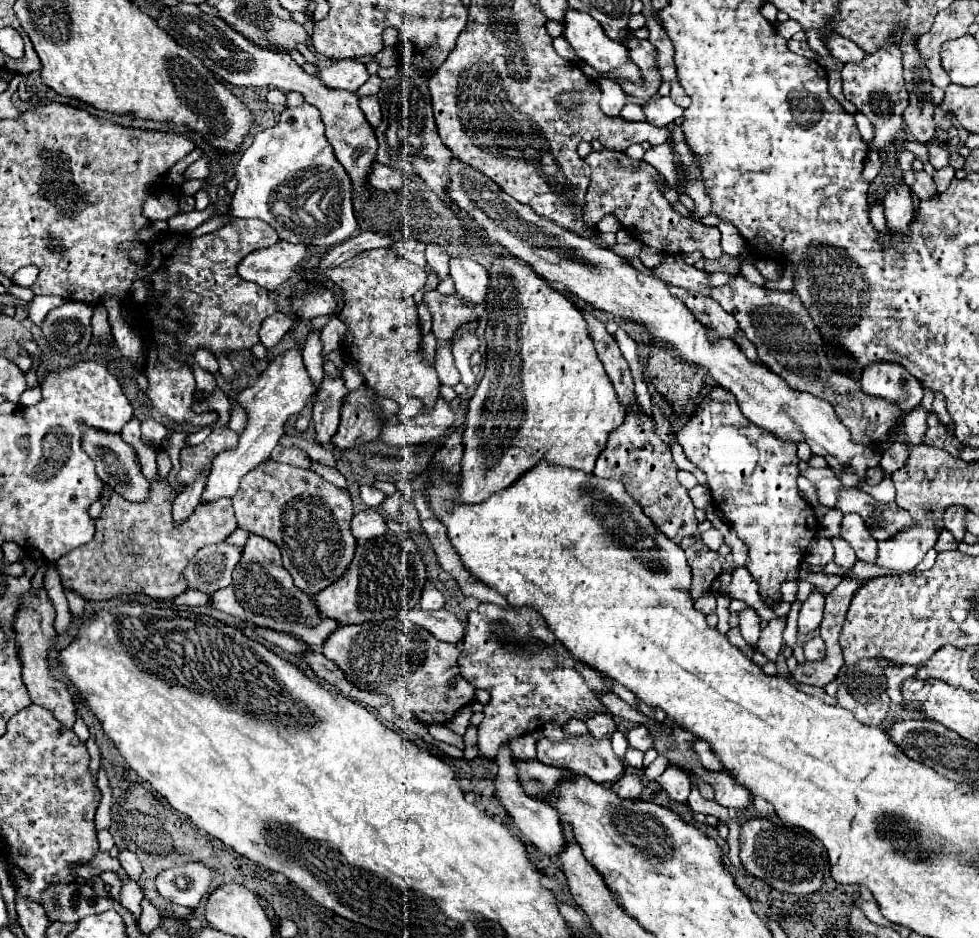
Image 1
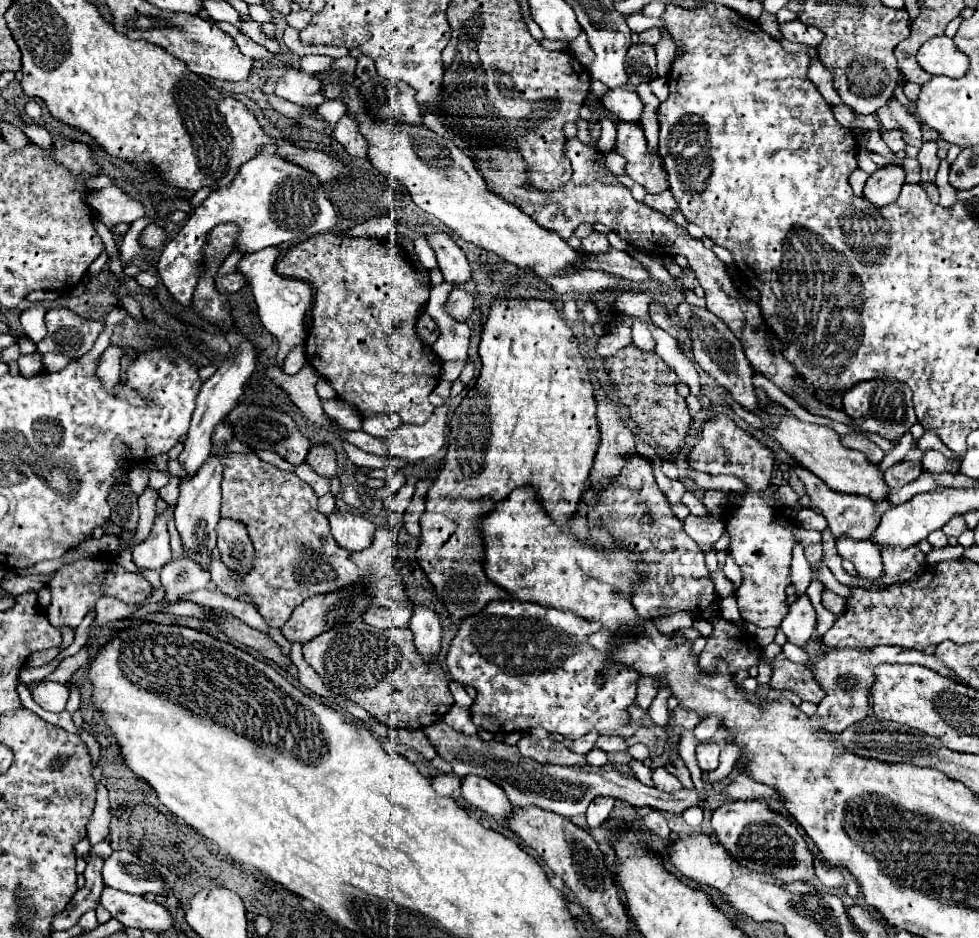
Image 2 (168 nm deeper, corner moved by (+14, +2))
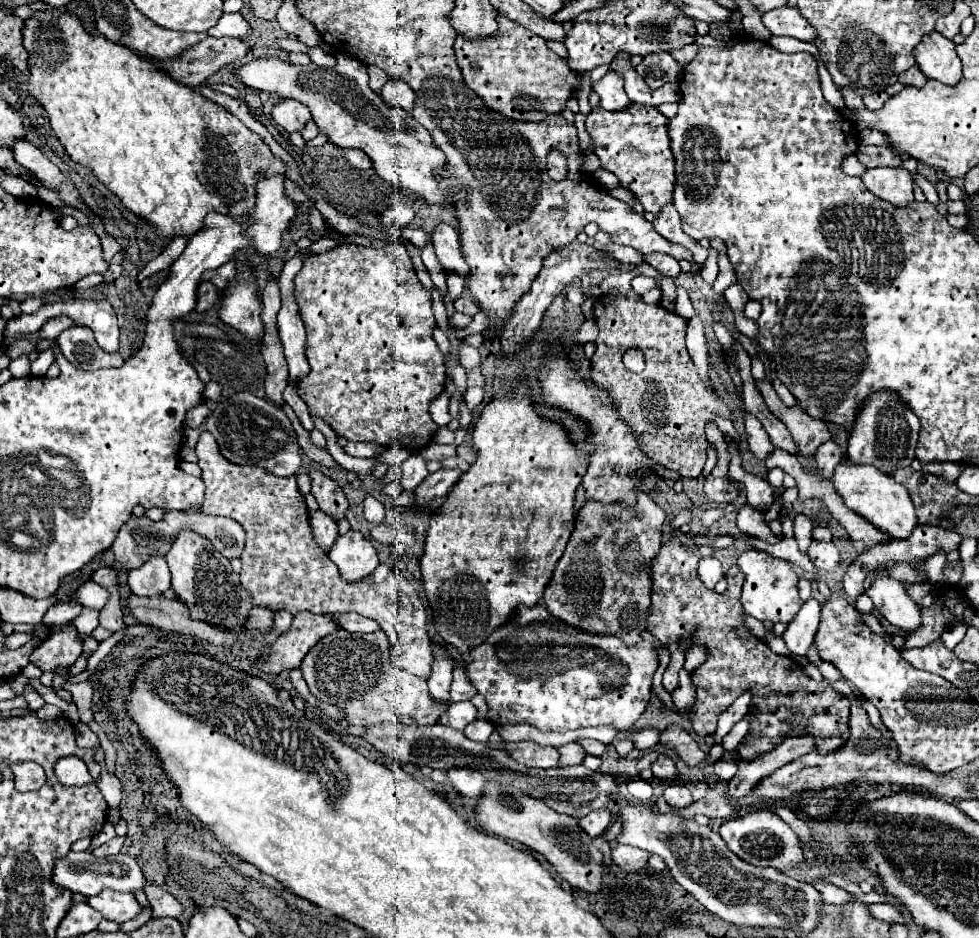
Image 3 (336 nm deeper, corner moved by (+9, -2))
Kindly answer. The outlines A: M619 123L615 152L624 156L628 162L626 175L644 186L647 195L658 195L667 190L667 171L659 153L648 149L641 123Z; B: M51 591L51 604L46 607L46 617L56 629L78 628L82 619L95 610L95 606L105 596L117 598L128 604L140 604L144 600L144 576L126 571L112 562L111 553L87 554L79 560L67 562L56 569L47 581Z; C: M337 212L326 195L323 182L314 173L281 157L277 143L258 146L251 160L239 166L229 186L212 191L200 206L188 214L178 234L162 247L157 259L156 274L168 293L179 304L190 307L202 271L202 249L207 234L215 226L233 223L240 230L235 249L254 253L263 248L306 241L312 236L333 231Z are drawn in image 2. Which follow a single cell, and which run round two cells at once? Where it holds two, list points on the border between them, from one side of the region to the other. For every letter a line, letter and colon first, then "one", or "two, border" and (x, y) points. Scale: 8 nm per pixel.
A: one
B: one
C: one

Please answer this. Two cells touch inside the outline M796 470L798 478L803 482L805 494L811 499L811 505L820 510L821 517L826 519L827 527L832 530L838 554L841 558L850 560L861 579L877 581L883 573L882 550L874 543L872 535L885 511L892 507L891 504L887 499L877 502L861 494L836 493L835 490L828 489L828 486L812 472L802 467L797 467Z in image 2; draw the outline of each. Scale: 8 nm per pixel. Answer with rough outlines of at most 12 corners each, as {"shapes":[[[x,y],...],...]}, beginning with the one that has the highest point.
{"shapes":[[[797,467],[811,505],[835,538],[872,538],[891,504],[836,493]],[[835,538],[838,554],[861,579],[882,576],[881,549],[872,538]]]}

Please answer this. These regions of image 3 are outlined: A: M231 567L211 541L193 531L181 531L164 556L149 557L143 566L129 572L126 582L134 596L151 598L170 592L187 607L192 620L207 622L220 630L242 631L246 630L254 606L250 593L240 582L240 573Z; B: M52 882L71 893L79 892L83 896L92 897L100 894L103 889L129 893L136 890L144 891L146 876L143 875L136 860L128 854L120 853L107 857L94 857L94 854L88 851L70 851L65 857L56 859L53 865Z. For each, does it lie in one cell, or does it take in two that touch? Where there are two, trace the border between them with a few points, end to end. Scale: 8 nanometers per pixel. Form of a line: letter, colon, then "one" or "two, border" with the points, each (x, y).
A: two, border (164, 556), (169, 572), (170, 591)
B: one

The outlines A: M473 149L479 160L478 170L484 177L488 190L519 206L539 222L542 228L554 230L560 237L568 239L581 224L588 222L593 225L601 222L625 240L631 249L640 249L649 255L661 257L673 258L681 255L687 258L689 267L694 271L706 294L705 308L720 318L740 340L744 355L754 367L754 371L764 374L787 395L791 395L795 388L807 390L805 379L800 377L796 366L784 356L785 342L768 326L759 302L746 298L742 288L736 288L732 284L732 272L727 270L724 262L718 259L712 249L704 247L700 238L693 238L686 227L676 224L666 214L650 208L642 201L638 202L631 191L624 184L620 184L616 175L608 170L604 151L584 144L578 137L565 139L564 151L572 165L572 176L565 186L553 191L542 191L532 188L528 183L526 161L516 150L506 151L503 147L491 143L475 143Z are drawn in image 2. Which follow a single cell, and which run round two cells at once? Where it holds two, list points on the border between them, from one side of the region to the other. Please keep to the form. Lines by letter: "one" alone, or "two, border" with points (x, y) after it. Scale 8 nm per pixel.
A: one

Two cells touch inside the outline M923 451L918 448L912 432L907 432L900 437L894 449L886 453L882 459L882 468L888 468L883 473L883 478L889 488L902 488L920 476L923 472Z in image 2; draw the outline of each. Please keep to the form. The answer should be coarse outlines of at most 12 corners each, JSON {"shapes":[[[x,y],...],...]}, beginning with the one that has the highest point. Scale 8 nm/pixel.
{"shapes":[[[912,432],[900,437],[886,453],[880,466],[888,468],[901,462],[912,447],[918,448]],[[912,447],[901,462],[888,467],[889,488],[902,488],[923,472],[923,451]]]}

